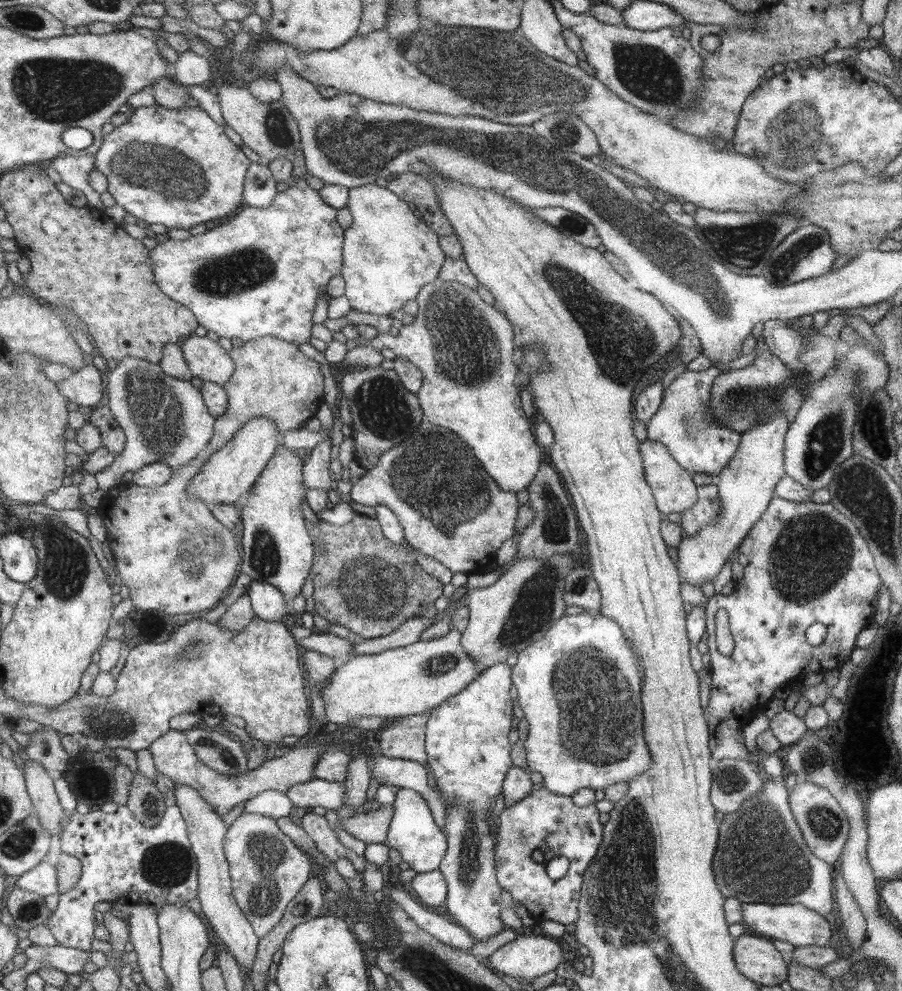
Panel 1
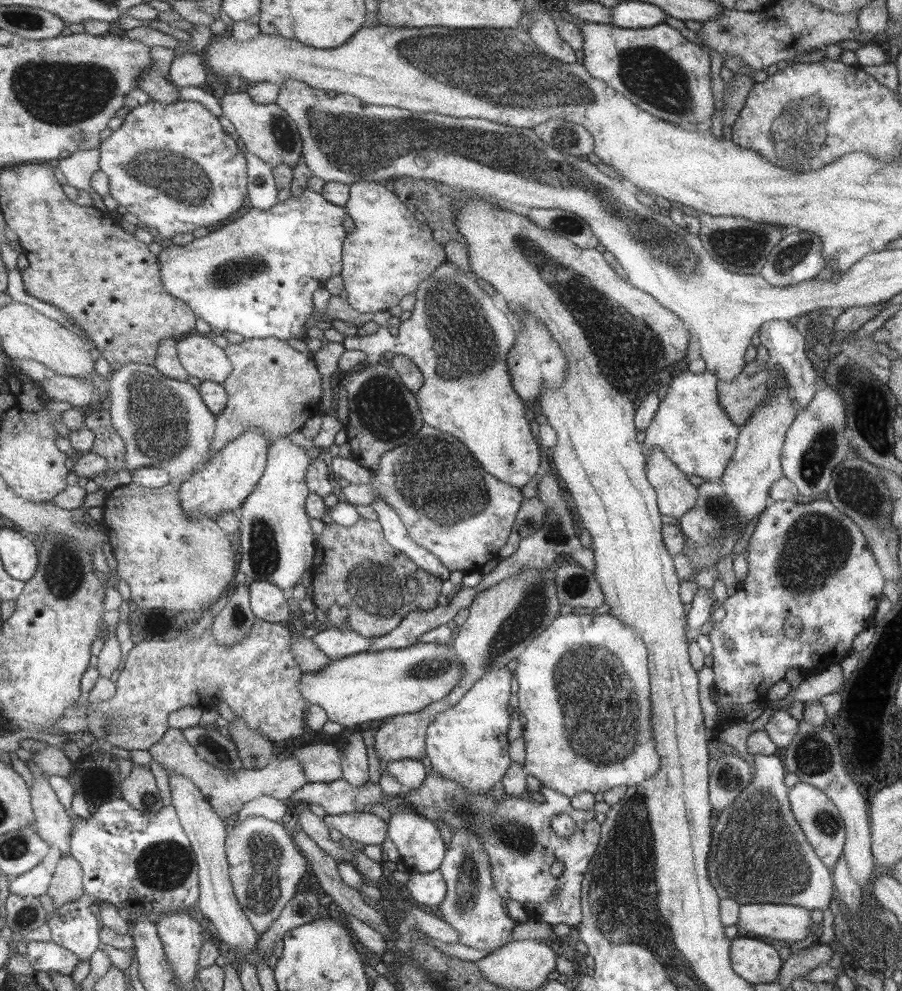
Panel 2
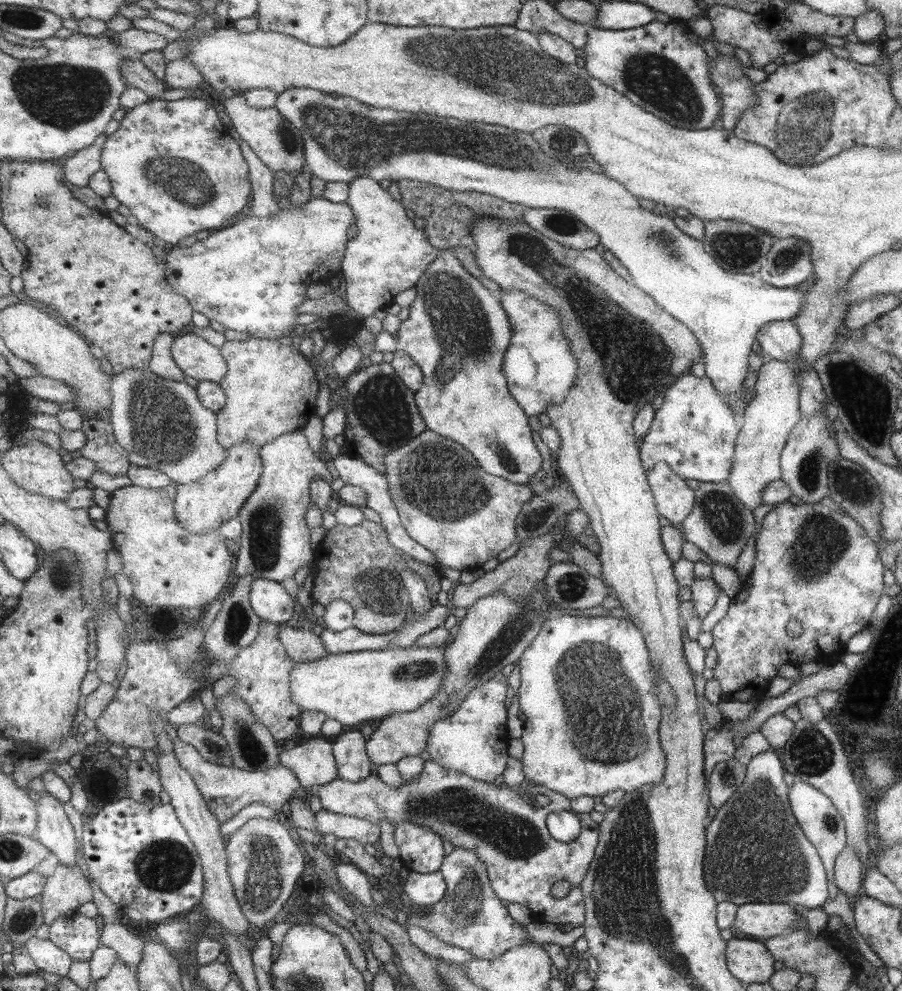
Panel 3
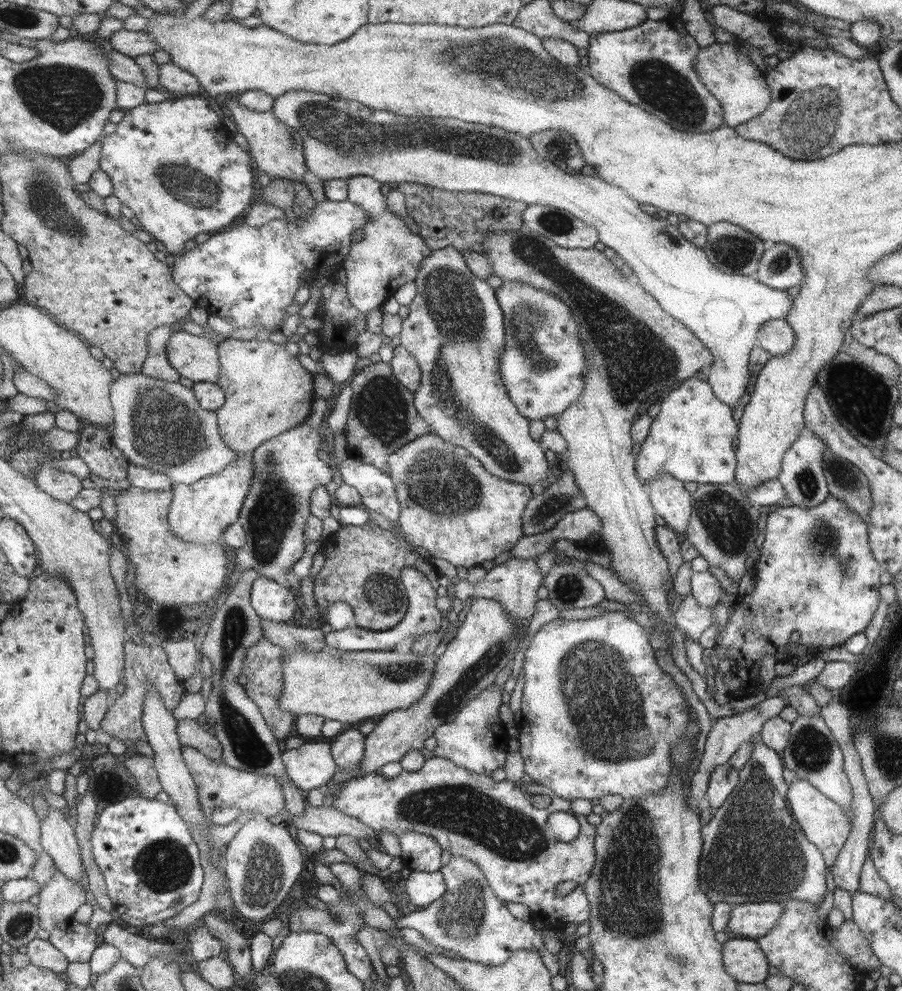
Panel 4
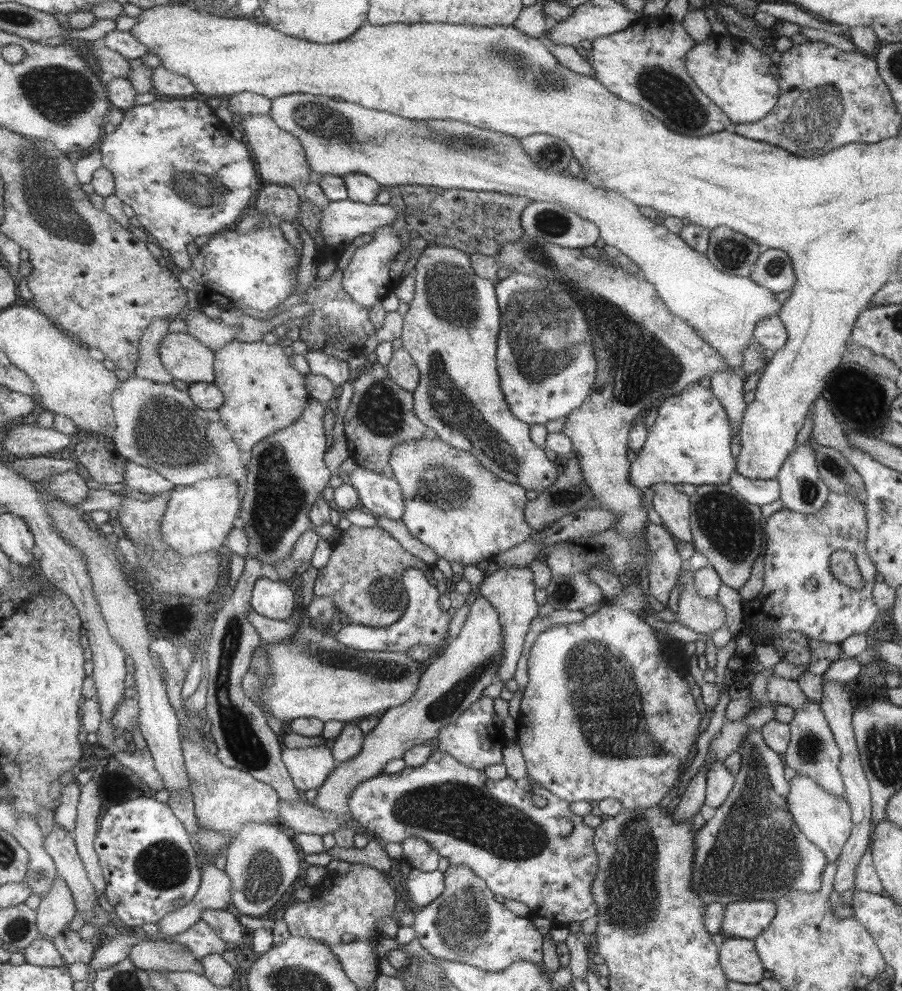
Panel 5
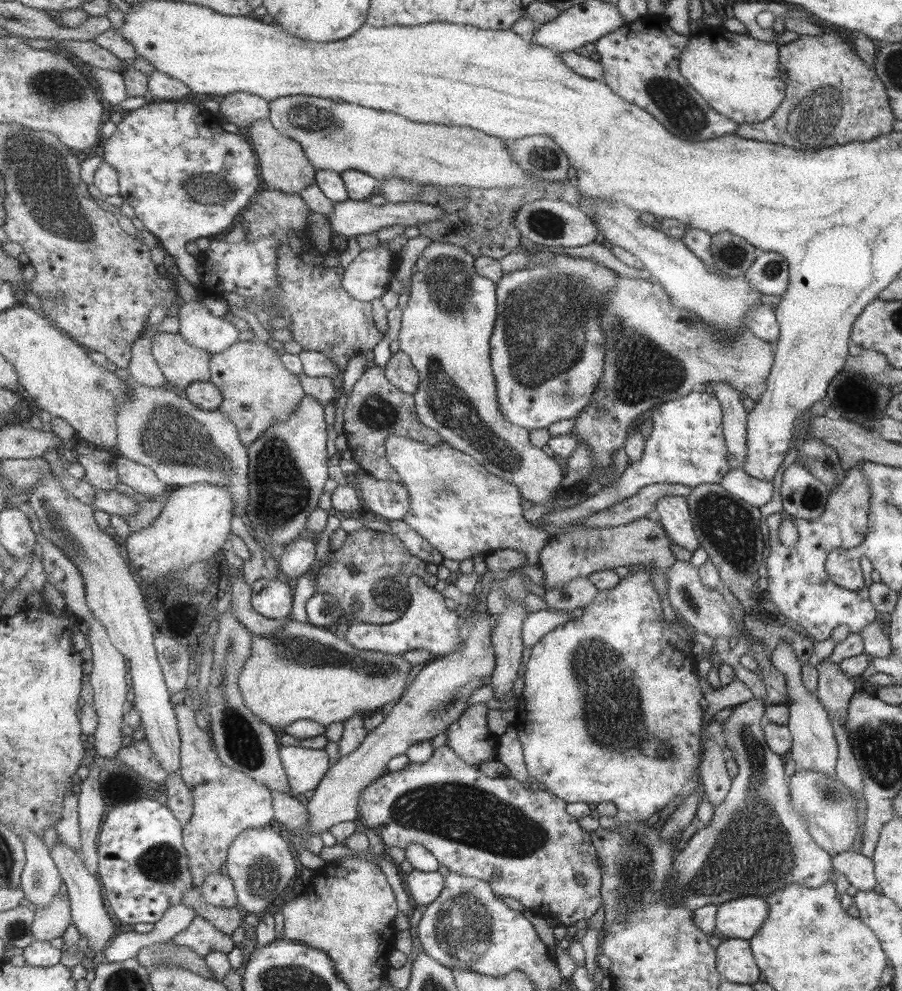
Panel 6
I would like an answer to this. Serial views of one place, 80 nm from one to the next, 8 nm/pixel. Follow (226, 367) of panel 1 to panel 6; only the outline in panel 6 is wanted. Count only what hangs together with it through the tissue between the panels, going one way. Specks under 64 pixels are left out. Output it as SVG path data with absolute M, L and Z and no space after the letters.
M159 333L152 340L153 356L170 386L183 398L191 383L210 381L212 354L191 346L183 335Z

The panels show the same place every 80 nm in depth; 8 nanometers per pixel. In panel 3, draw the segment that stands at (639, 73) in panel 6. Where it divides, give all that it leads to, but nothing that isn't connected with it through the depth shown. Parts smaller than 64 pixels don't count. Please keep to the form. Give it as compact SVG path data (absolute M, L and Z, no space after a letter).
M656 20L642 27L627 30L597 28L590 25L584 46L586 58L581 64L590 77L595 77L603 84L622 93L627 100L639 105L639 108L646 109L647 112L654 113L667 124L689 131L705 130L716 122L721 104L710 85L709 57L697 45L695 38L688 35L687 28L683 21L670 21L663 24Z

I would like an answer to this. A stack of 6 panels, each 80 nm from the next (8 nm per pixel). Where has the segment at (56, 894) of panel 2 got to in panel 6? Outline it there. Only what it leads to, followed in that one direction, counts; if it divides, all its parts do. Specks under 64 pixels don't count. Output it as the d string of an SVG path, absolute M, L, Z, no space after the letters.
M67 890L56 896L51 906L36 910L33 925L34 940L49 941L61 938L72 924L72 906Z

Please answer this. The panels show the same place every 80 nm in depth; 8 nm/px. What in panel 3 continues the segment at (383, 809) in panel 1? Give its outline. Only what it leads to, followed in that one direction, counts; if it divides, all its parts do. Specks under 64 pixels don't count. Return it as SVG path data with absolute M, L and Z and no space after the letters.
M326 809L315 813L316 825L322 834L333 834L337 839L353 839L363 844L375 844L381 836L381 828L368 820L337 814Z

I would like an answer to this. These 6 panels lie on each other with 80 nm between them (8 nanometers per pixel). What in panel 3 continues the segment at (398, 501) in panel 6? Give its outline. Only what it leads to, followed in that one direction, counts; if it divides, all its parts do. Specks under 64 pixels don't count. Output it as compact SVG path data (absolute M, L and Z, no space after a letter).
M339 453L330 460L344 485L351 484L352 486L359 486L366 492L368 500L367 506L381 516L381 523L387 529L391 544L394 544L399 550L412 556L415 560L432 564L438 569L439 562L435 554L421 546L416 540L413 540L407 532L404 522L400 517L398 506L395 504L393 495L391 494L390 482L387 476L379 472L377 468L369 466L370 464L367 464L364 460L351 458L349 454L344 455L343 453Z

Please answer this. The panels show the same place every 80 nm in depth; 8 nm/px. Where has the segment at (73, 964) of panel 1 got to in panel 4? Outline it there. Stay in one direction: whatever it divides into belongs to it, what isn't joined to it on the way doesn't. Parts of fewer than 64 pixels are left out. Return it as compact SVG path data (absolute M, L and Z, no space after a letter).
M37 937L24 949L30 957L30 963L40 968L49 968L60 975L65 974L70 963L67 957L50 941Z

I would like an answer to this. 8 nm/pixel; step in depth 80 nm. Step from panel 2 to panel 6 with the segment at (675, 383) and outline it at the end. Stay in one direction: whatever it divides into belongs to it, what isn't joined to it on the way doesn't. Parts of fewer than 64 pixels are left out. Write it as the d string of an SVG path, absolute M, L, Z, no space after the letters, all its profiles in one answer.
M701 388L677 400L658 405L651 415L652 430L644 442L641 458L627 465L620 477L602 488L597 494L569 508L552 510L544 514L540 523L531 524L547 534L554 534L560 526L572 524L594 512L605 510L623 499L633 496L640 488L651 484L683 484L694 486L715 484L730 470L725 457L724 436L721 426L722 410L714 395Z

